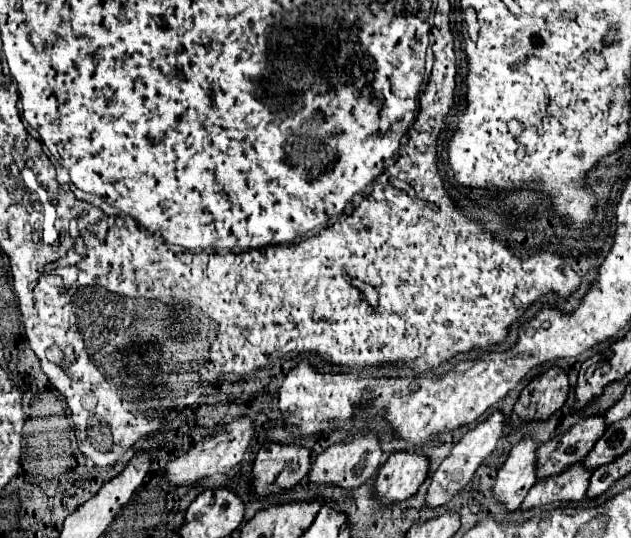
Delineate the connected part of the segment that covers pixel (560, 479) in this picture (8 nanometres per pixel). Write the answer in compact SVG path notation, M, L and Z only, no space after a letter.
M583 462L571 464L567 470L555 476L539 478L535 486L529 490L521 508L529 510L533 506L543 506L551 502L579 502L589 488L591 470L585 468Z

